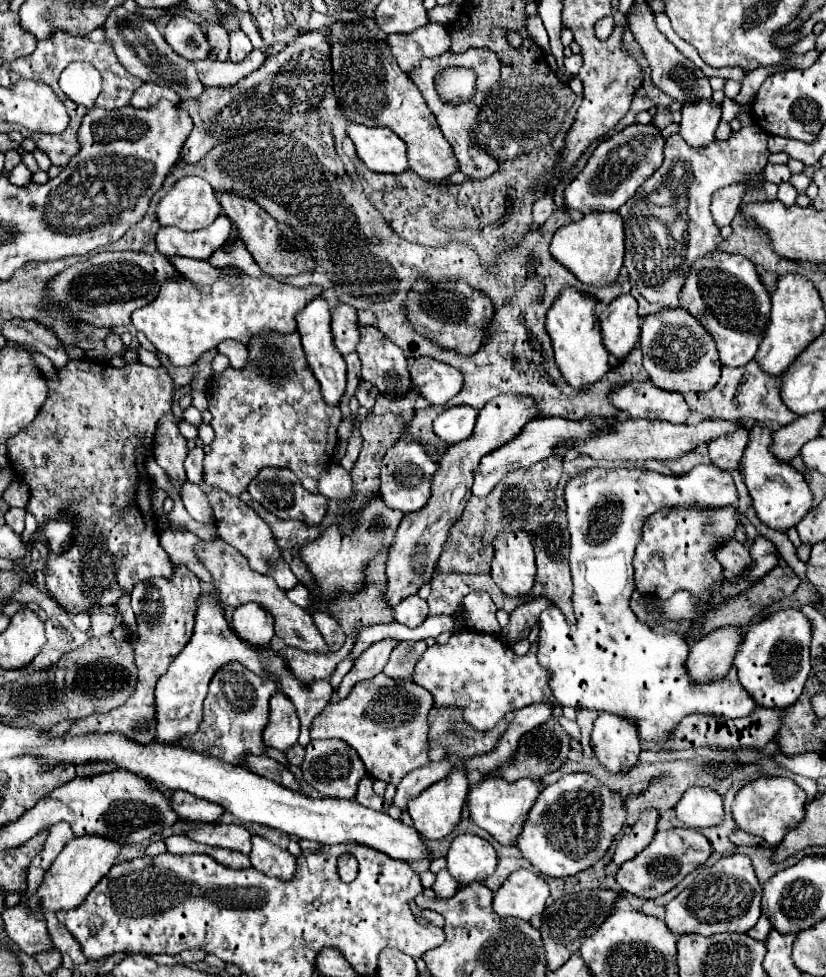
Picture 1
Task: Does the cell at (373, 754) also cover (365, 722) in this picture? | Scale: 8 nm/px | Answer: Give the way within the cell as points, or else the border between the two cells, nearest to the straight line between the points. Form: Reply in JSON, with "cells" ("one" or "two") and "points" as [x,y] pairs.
{"cells":"one","points":[[376,747],[380,731]]}

